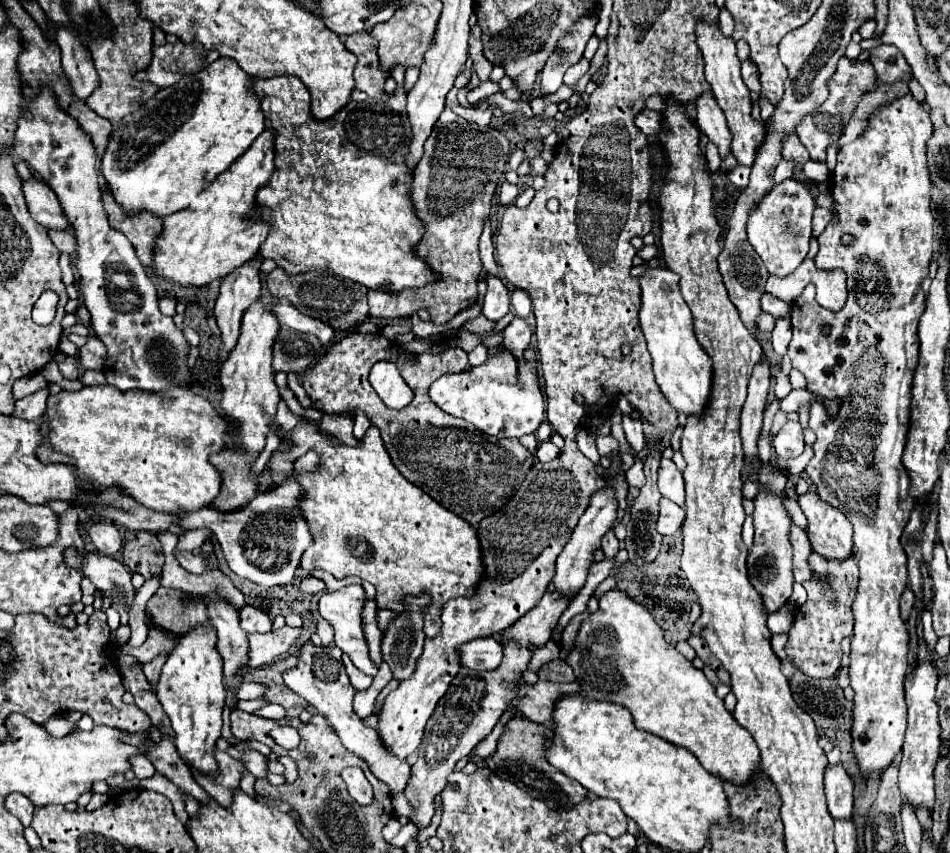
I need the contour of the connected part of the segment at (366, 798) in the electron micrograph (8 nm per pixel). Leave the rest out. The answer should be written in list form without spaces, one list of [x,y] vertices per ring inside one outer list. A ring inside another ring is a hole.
[[[346,767],[340,775],[342,775],[344,783],[346,783],[350,797],[352,797],[356,803],[367,806],[370,801],[373,801],[373,789],[364,776],[362,769],[358,767]]]

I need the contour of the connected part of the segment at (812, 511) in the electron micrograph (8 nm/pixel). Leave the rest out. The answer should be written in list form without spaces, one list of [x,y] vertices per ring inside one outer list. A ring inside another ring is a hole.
[[[816,491],[798,497],[806,515],[806,535],[816,553],[826,559],[846,559],[852,553],[852,525],[844,513],[830,503],[824,503]]]

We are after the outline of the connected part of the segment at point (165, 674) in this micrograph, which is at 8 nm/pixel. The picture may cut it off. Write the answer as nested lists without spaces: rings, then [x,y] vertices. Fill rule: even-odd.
[[[210,621],[194,625],[188,633],[180,635],[178,645],[170,651],[160,671],[156,697],[172,721],[178,755],[202,773],[216,773],[216,761],[212,753],[216,739],[222,735],[226,689],[222,681],[222,657],[216,651],[216,629]]]

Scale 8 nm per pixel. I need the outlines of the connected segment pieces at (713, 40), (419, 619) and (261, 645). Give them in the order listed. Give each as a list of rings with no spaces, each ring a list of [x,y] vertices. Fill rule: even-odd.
[[[698,23],[694,27],[696,33],[696,43],[698,49],[704,57],[704,73],[706,81],[712,87],[712,93],[716,97],[716,103],[726,115],[728,129],[732,133],[732,143],[730,143],[730,153],[736,157],[738,165],[752,167],[756,159],[758,147],[764,143],[766,137],[766,125],[762,121],[756,121],[750,117],[750,89],[744,85],[740,77],[740,61],[736,57],[736,45],[732,37],[726,37],[720,31],[720,25],[710,25],[710,23]]]
[[[420,593],[420,595],[410,595],[410,597],[402,597],[402,605],[404,609],[398,613],[398,617],[394,617],[386,631],[382,631],[382,659],[390,665],[392,669],[392,677],[398,681],[404,681],[408,677],[412,677],[414,669],[416,669],[416,661],[422,655],[422,647],[424,647],[424,615],[426,609],[430,605],[430,593]]]
[[[282,627],[270,633],[248,635],[248,667],[262,667],[274,663],[278,657],[286,655],[294,641],[300,637],[300,629]]]

